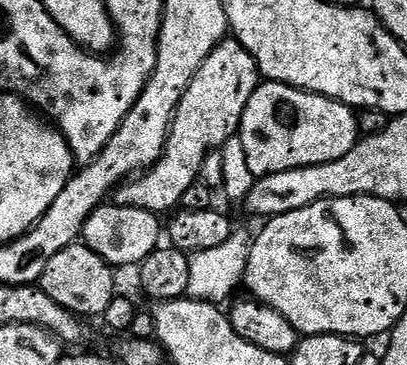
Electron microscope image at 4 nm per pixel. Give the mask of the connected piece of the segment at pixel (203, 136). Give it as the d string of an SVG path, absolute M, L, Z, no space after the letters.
M234 40L220 42L217 49L205 60L205 64L201 64L185 96L179 101L163 155L151 169L142 171L114 191L114 205L141 208L160 216L166 215L166 210L174 211L182 203L185 192L189 192L189 188L193 188L193 184L199 181L199 173L207 157L228 145L238 135L245 108L259 85L261 85L261 75L251 53L240 42Z

